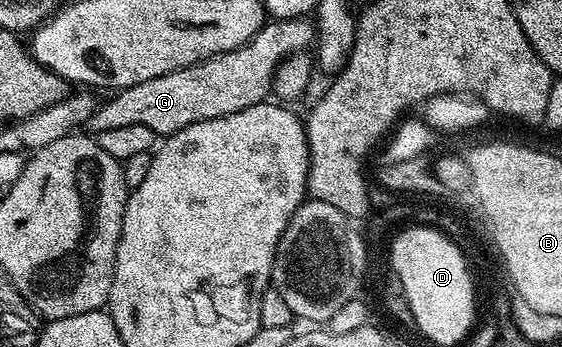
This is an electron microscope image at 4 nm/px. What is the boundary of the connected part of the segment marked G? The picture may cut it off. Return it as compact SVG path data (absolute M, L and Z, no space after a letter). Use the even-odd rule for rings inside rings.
M306 17L290 18L284 22L268 21L241 48L233 48L165 76L157 76L157 80L145 80L145 84L133 84L124 90L114 91L108 102L100 101L96 105L95 114L87 121L86 129L97 136L101 132L109 132L109 128L145 124L145 128L153 128L157 136L170 136L181 128L189 128L189 124L253 108L253 104L268 101L272 93L271 81L280 62L292 52L306 51L306 46L310 47L315 41L316 23Z

